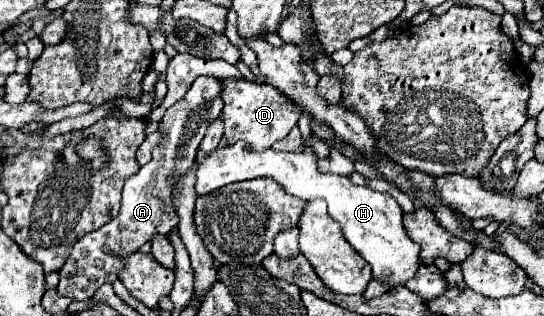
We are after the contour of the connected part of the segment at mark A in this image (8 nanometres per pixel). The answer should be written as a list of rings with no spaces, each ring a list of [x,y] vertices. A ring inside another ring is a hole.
[[[199,76],[187,94],[175,102],[163,116],[163,138],[161,142],[153,148],[153,158],[149,164],[141,166],[141,170],[131,176],[123,188],[123,202],[121,202],[121,214],[111,220],[107,226],[95,230],[95,234],[87,234],[75,242],[65,266],[59,270],[59,286],[57,294],[63,294],[65,298],[71,300],[89,300],[99,286],[103,284],[113,284],[119,278],[119,270],[123,270],[123,258],[127,254],[133,254],[149,242],[149,238],[155,232],[167,234],[177,222],[179,216],[175,214],[171,190],[175,184],[175,178],[179,174],[185,174],[189,166],[195,160],[197,148],[205,136],[207,126],[211,120],[215,120],[221,110],[223,110],[223,98],[221,98],[221,80],[215,76]],[[163,202],[167,202],[167,210]],[[109,250],[109,252],[107,252]]]

